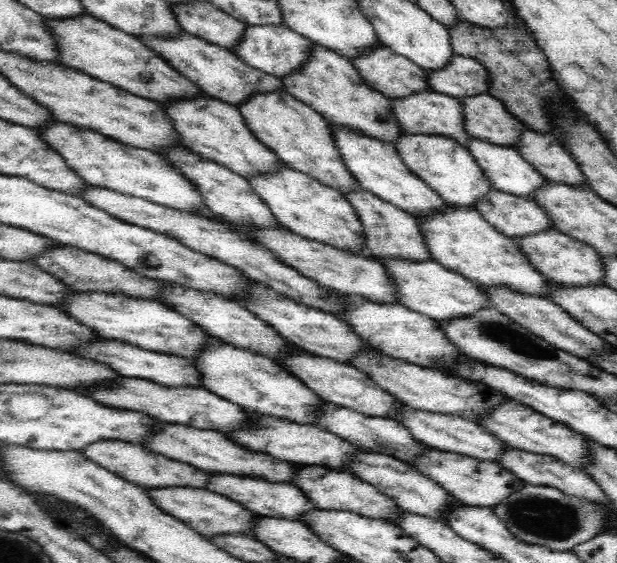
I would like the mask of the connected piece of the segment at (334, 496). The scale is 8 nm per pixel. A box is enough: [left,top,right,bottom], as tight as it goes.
[294,465,402,527]

